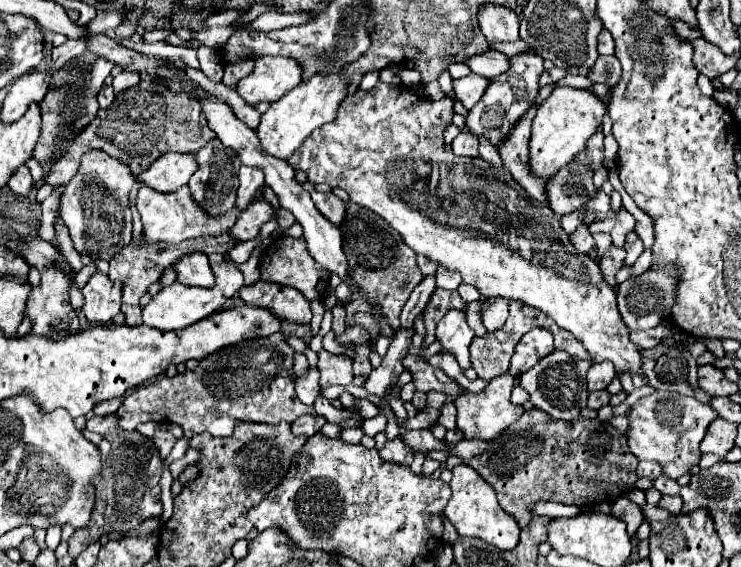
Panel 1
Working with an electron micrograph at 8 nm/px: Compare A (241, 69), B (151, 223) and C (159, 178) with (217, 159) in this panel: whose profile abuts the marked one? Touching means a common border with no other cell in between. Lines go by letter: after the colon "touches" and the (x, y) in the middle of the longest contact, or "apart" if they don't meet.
A: apart
B: touches (203, 209)
C: touches (195, 170)

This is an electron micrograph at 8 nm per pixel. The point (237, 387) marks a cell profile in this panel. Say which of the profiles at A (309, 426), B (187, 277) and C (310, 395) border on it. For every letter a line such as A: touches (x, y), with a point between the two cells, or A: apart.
A: touches (298, 417)
B: apart
C: touches (297, 396)

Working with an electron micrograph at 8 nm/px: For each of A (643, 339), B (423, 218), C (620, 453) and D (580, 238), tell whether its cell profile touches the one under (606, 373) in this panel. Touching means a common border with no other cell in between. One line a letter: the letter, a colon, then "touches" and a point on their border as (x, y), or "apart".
A: apart
B: touches (607, 361)
C: apart
D: apart

